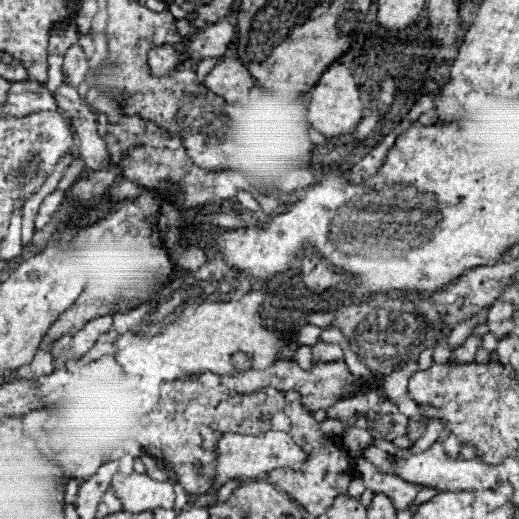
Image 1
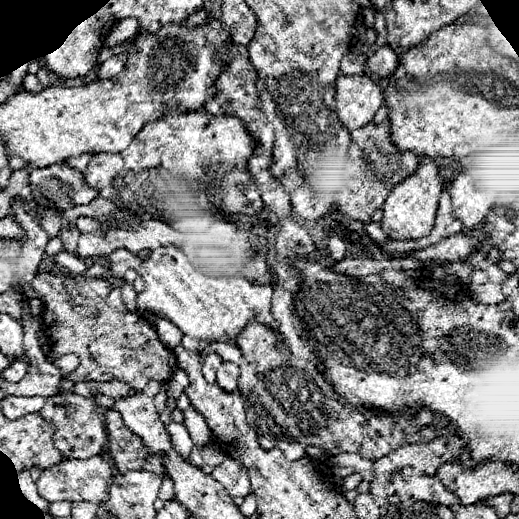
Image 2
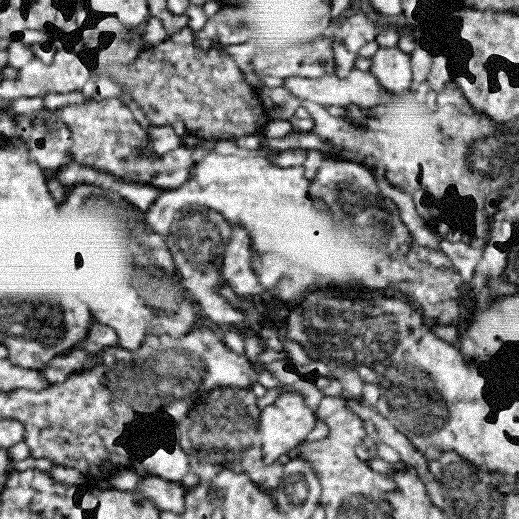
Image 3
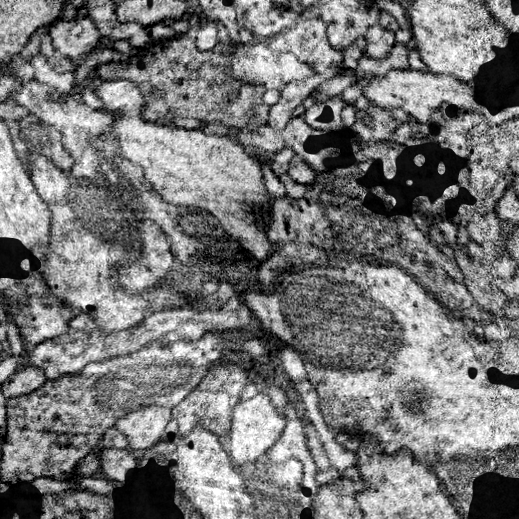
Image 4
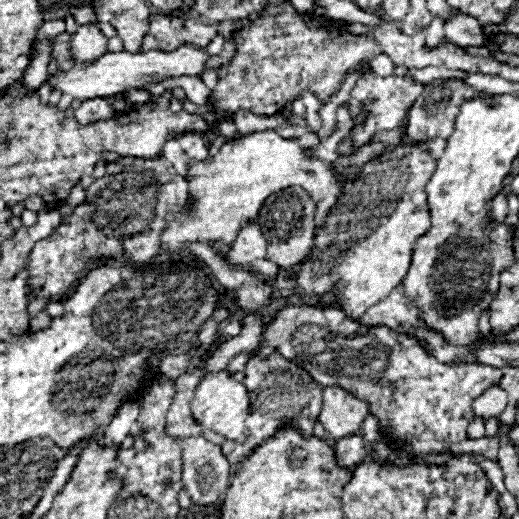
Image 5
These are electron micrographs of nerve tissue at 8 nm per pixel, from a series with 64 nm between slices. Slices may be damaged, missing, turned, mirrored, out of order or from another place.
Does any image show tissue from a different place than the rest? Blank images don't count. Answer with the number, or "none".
none

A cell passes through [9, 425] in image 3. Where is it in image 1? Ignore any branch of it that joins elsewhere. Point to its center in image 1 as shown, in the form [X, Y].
[75, 65]

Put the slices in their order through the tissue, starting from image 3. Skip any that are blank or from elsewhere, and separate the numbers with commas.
3, 5, 2, 4, 1

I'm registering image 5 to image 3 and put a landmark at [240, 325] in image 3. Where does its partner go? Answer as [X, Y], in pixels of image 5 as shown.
[250, 299]

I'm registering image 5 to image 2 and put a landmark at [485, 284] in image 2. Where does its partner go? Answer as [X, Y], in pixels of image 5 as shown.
[130, 423]

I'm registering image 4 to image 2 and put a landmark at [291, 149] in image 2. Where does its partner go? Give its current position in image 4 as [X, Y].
[158, 358]

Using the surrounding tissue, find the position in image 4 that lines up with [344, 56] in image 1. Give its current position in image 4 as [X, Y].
[244, 477]

